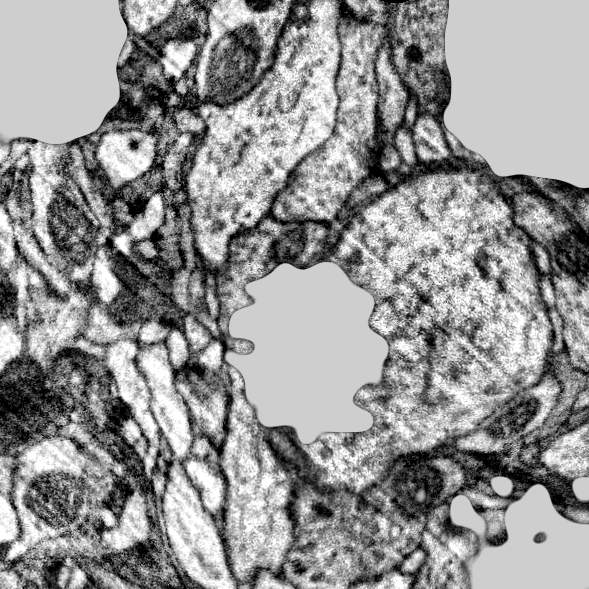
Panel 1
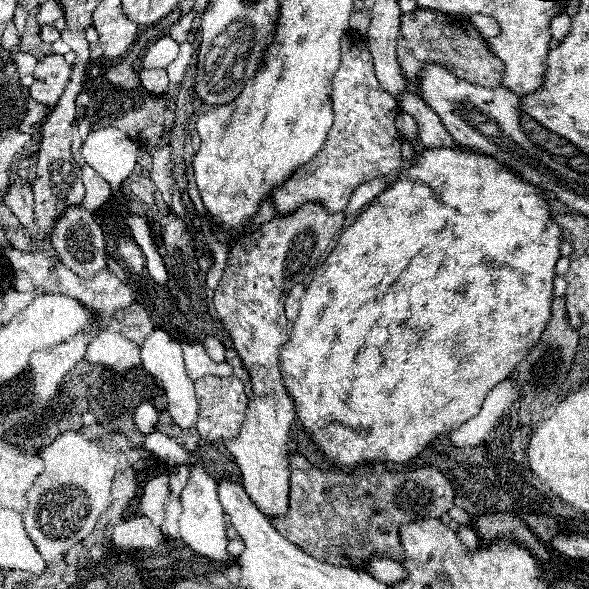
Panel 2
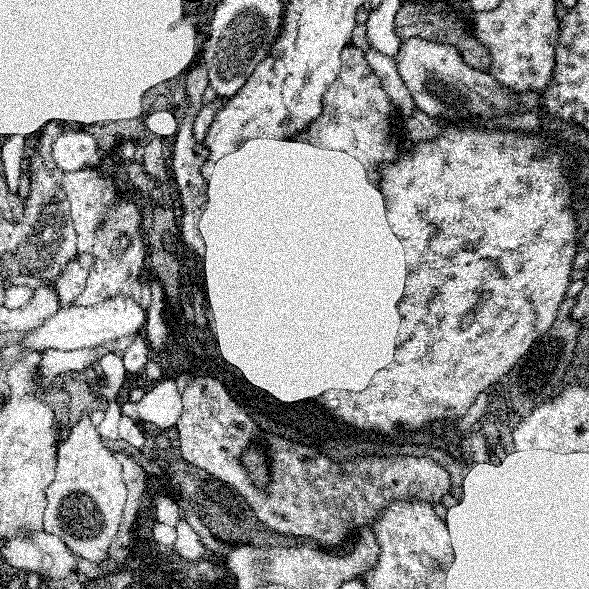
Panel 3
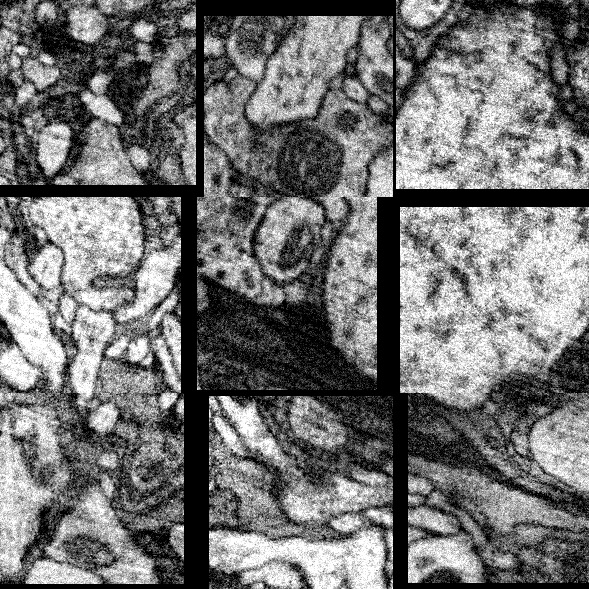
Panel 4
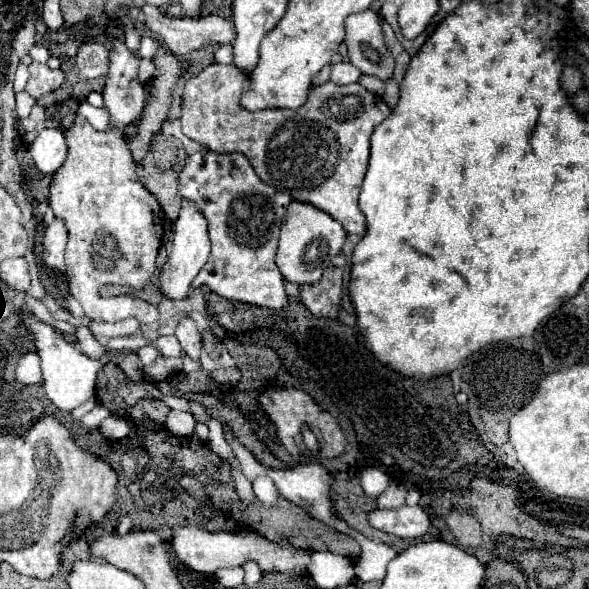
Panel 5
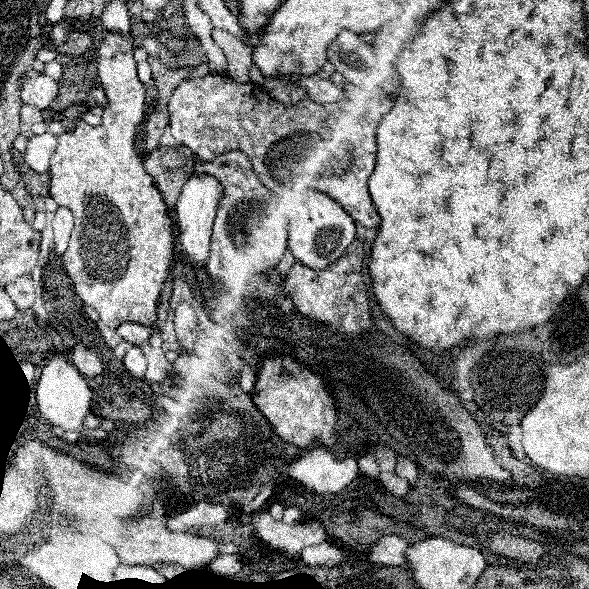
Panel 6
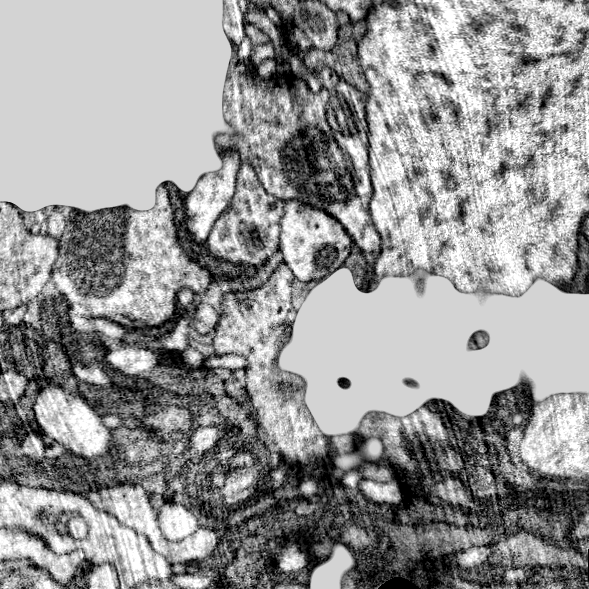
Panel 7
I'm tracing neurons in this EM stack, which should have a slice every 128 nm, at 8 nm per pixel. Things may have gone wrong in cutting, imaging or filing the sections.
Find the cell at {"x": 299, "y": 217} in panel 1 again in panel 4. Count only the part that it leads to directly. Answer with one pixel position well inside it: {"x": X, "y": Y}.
{"x": 323, "y": 164}

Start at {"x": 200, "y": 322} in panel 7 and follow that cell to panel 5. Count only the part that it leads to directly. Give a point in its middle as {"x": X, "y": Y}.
{"x": 187, "y": 333}

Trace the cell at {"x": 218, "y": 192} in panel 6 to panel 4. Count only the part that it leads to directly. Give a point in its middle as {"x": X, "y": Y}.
{"x": 157, "y": 276}

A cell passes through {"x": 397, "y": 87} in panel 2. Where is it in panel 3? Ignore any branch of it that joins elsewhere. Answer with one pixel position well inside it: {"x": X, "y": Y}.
{"x": 359, "y": 39}

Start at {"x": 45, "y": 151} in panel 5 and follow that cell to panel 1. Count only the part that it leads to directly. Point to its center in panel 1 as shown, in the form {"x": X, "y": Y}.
{"x": 125, "y": 156}

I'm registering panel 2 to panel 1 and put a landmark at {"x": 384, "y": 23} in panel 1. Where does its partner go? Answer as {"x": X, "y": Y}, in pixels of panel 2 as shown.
{"x": 385, "y": 30}

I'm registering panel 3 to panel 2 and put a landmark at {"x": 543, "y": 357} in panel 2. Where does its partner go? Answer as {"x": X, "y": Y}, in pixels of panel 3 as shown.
{"x": 533, "y": 367}

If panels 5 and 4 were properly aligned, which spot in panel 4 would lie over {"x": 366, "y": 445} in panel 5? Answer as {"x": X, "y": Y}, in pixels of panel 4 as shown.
{"x": 374, "y": 449}

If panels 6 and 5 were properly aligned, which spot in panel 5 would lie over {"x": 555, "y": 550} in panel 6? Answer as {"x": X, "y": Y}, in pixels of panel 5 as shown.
{"x": 552, "y": 555}

